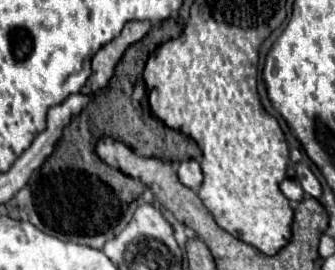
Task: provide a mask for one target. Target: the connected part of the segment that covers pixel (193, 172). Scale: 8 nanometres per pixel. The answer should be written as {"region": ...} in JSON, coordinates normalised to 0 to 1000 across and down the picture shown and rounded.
{"region":[[[558,589],[558,596],[546,596],[546,604],[534,611],[528,648],[534,648],[534,670],[540,670],[552,693],[576,700],[576,707],[588,707],[594,685],[600,685],[600,670],[606,670],[600,619],[594,619],[594,604],[588,604],[582,589]]]}

